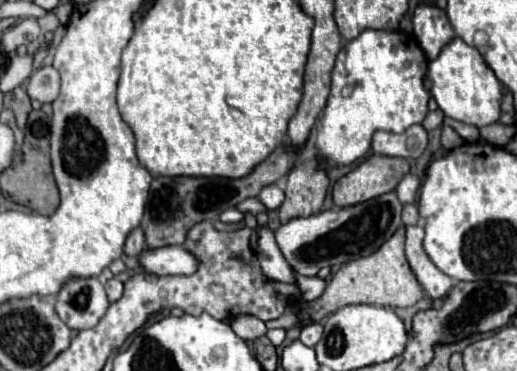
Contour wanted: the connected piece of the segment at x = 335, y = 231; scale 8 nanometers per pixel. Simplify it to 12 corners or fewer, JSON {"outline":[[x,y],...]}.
{"outline":[[390,191],[292,219],[276,241],[294,273],[372,255],[402,225]]}

